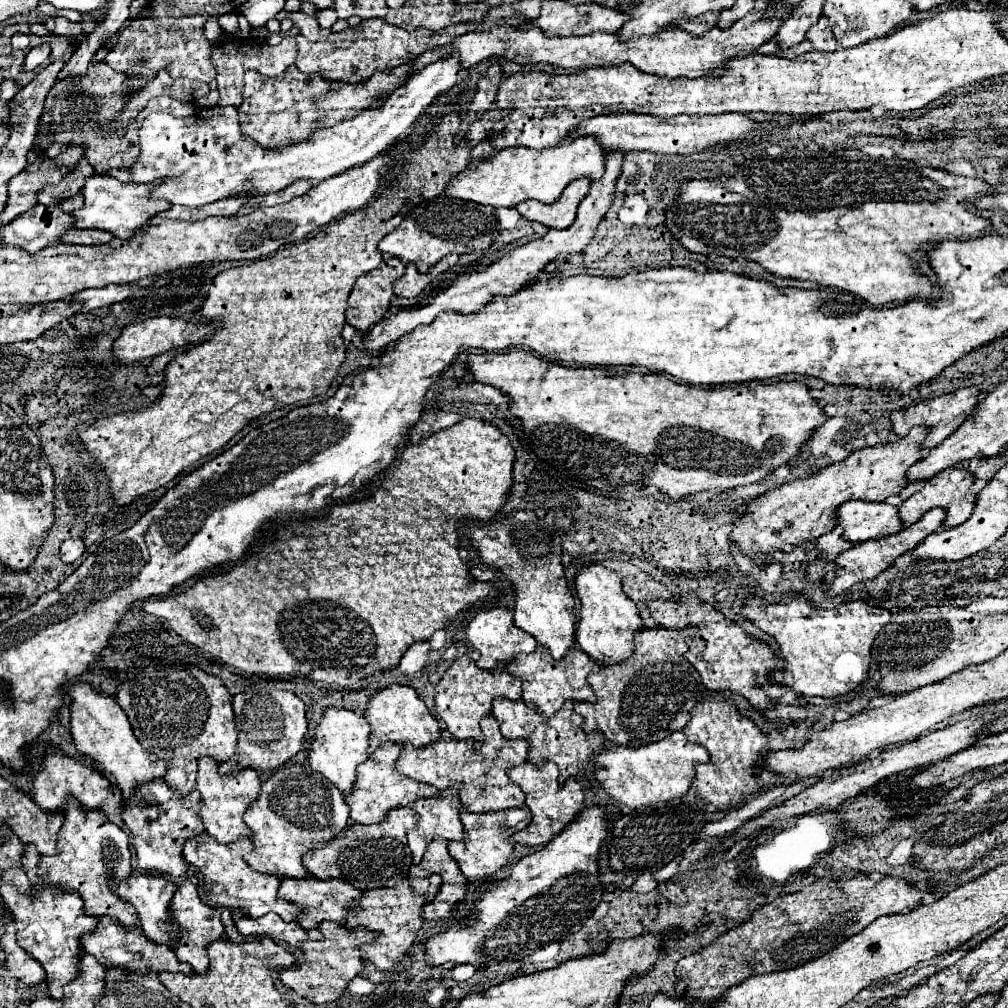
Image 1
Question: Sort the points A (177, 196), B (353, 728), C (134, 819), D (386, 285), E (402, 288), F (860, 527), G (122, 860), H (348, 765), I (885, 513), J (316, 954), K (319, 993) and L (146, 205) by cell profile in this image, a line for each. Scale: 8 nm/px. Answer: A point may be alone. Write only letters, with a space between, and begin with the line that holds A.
A
B H
C
D
E
F I
G
J K
L

